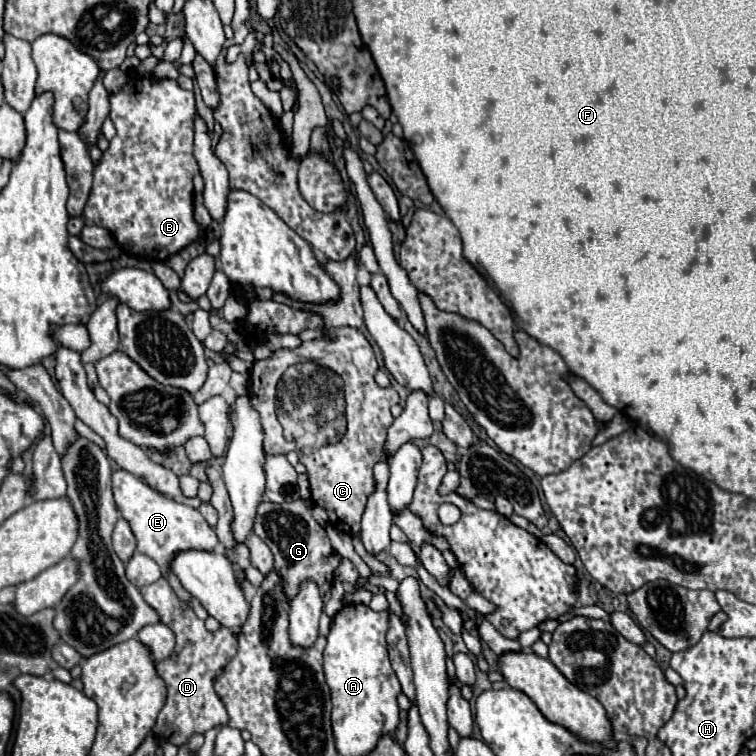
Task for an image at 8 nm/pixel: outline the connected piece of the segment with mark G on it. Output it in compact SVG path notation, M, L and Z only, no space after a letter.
M265 500L257 510L253 532L271 548L275 556L275 572L283 578L287 598L293 598L299 592L299 584L303 580L315 580L321 588L321 594L327 592L333 584L333 572L343 560L331 548L323 526L317 524L317 520L311 516L311 506L313 504L309 500L295 500L285 504L273 504Z

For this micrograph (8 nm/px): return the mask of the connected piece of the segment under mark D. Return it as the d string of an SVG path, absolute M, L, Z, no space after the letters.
M165 578L157 580L151 586L143 586L139 592L143 600L159 614L159 620L173 630L177 640L173 654L163 662L155 662L157 674L163 678L167 688L167 700L157 716L153 734L161 742L183 746L193 734L205 734L215 726L227 724L229 714L223 706L223 700L215 692L215 680L223 672L227 662L237 654L237 636L231 628L209 632L203 620L199 620L193 610L175 596Z

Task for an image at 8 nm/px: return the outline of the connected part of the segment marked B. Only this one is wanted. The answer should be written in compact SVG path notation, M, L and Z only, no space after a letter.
M133 74L133 78L127 82L127 86L121 92L111 94L111 120L115 124L117 134L109 142L109 150L103 152L99 164L93 168L93 188L91 188L89 200L85 204L83 218L85 218L85 222L107 228L113 234L113 238L117 240L117 244L123 248L123 252L129 254L129 256L135 256L139 260L149 260L149 262L165 262L169 256L181 252L183 248L187 248L189 244L193 244L193 242L197 242L205 236L203 226L199 226L197 220L193 218L193 176L199 174L199 166L195 162L193 146L191 146L191 142L193 142L193 118L195 118L193 92L183 90L175 80L157 80L155 82L155 80L147 80L147 78L141 78L141 76Z

